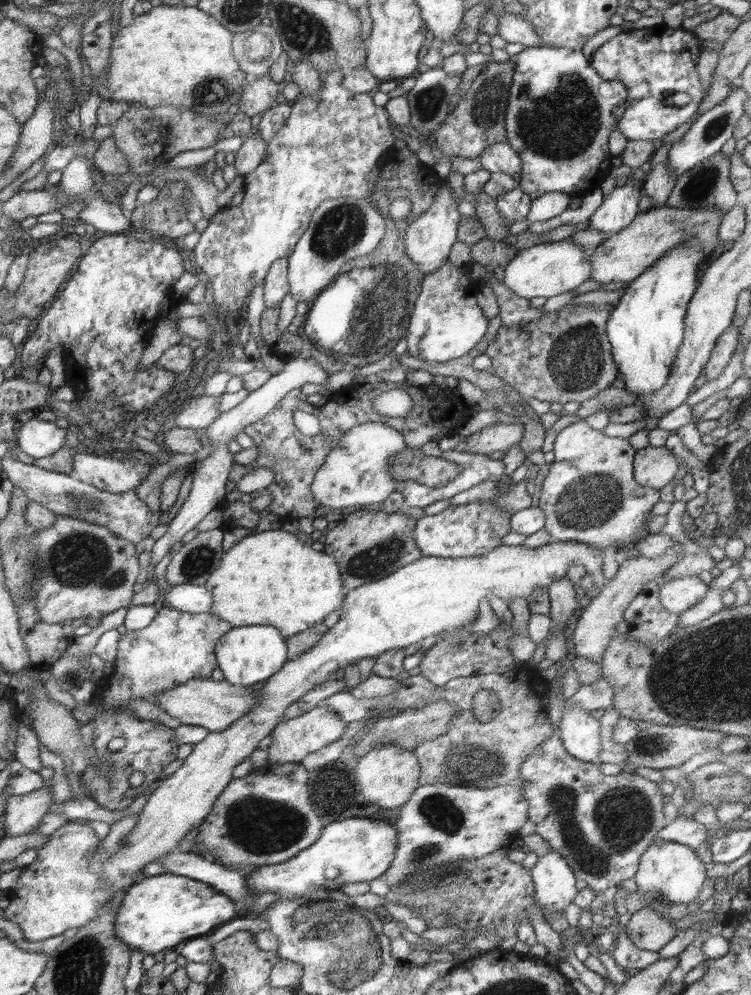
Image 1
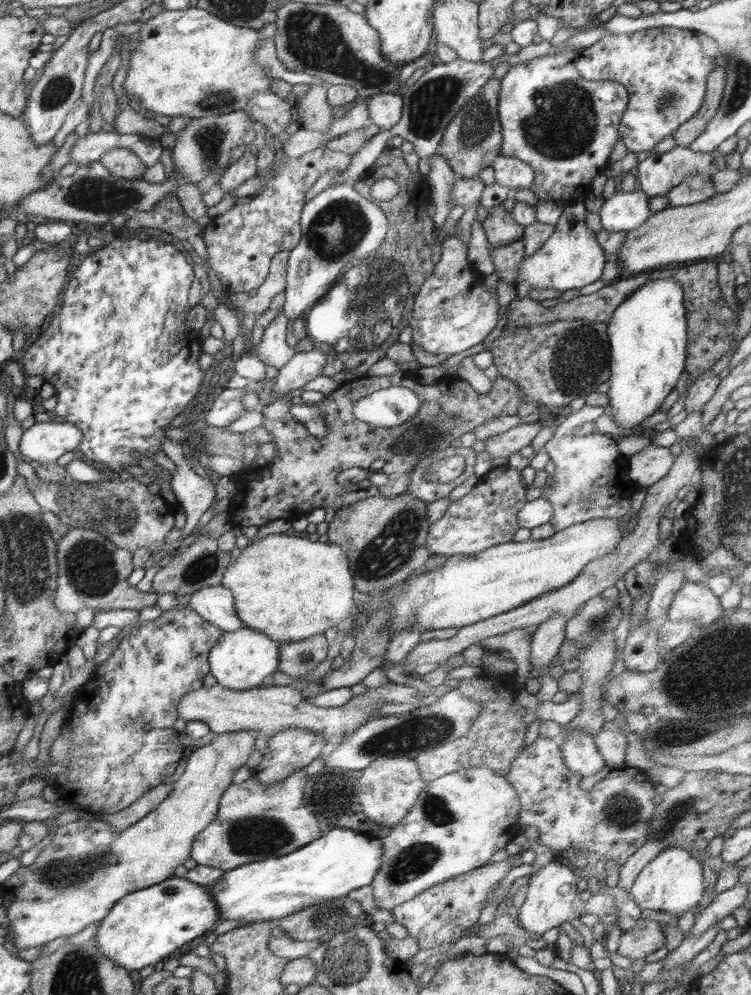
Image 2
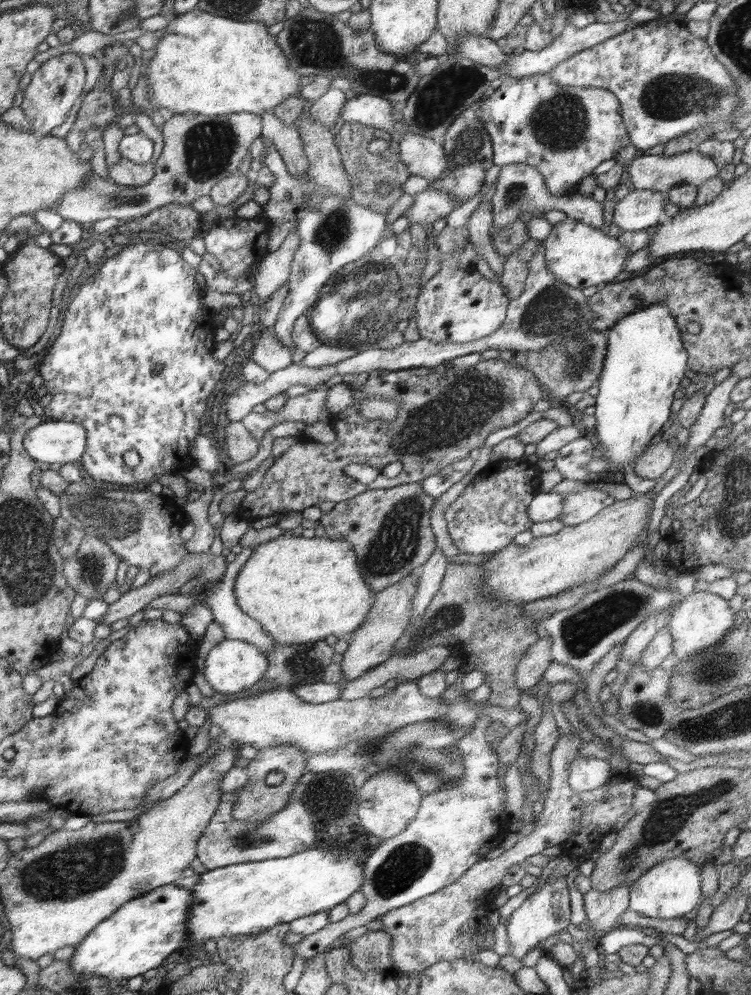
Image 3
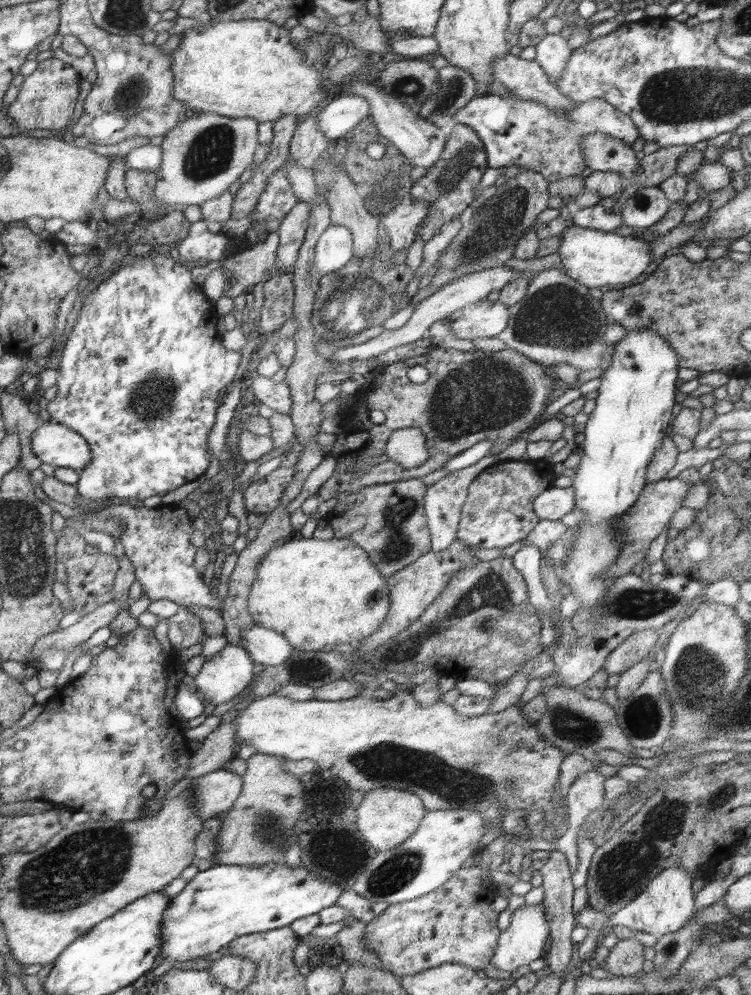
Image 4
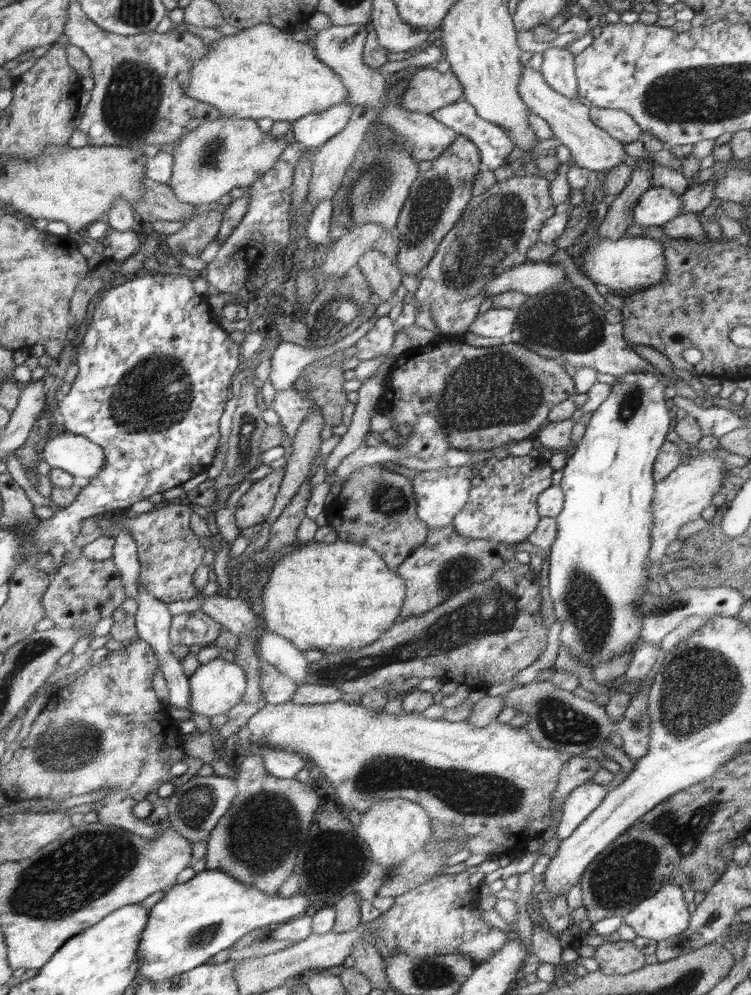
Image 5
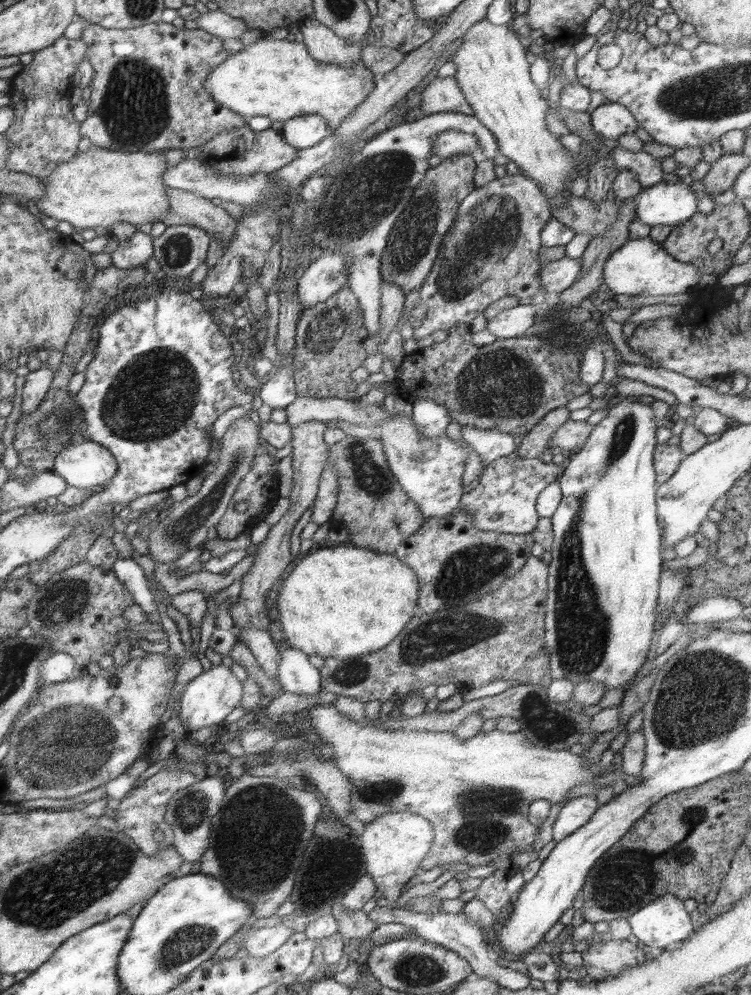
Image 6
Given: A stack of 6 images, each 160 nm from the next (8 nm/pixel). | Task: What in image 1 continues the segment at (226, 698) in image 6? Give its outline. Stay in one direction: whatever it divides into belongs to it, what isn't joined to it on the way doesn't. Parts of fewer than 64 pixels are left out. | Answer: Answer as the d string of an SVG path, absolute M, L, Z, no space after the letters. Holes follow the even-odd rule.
M240 626L234 627L216 644L217 666L224 674L224 680L236 686L250 687L257 682L269 680L288 661L287 644L282 632L274 626Z

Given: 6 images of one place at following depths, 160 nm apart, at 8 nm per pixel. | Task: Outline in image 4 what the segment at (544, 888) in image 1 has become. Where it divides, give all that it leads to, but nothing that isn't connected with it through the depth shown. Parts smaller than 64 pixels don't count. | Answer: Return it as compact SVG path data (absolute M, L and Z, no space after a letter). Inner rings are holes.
M541 904L534 906L522 905L512 914L510 927L502 931L498 946L491 960L492 965L499 971L512 973L521 966L529 966L534 960L543 958L548 947L549 926Z

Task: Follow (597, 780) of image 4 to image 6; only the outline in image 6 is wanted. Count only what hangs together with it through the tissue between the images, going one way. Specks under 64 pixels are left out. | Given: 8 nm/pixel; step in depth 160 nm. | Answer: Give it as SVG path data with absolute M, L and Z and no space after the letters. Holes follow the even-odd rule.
M583 795L570 799L557 813L553 824L553 840L560 842L584 826L584 823L592 818L593 812L598 810L598 807L596 795Z

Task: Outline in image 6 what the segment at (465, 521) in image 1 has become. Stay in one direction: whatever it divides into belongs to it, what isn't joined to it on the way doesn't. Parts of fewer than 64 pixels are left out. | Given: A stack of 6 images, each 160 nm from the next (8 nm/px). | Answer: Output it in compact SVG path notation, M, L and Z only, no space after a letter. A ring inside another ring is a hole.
M508 456L487 464L474 485L459 500L458 510L472 518L472 526L478 530L502 534L531 534L538 524L536 502L538 496L555 482L564 469L559 458L550 463L540 458Z

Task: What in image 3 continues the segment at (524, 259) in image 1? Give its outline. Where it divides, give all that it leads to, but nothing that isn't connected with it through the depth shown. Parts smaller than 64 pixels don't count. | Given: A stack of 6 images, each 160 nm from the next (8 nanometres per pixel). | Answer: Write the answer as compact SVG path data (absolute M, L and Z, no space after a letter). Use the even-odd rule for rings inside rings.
M570 217L555 224L542 245L552 274L560 282L578 289L596 287L601 282L610 283L624 270L626 259L631 254L616 236L608 236L600 229Z

